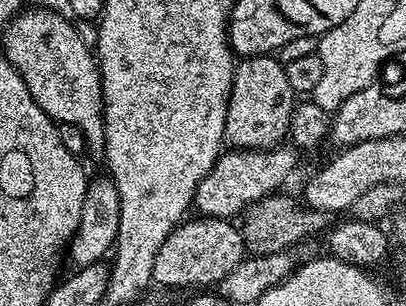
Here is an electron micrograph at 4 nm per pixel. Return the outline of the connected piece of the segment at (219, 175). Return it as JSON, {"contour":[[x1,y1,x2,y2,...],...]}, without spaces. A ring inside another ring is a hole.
{"contour":[[280,144,273,150,228,149,220,153,213,168,205,176,205,180,199,182,193,203,194,209,204,218,231,220,236,217,234,214,242,215,255,202,269,197,282,187,279,185,294,172,295,165,299,162,298,156,300,157,287,144]]}

